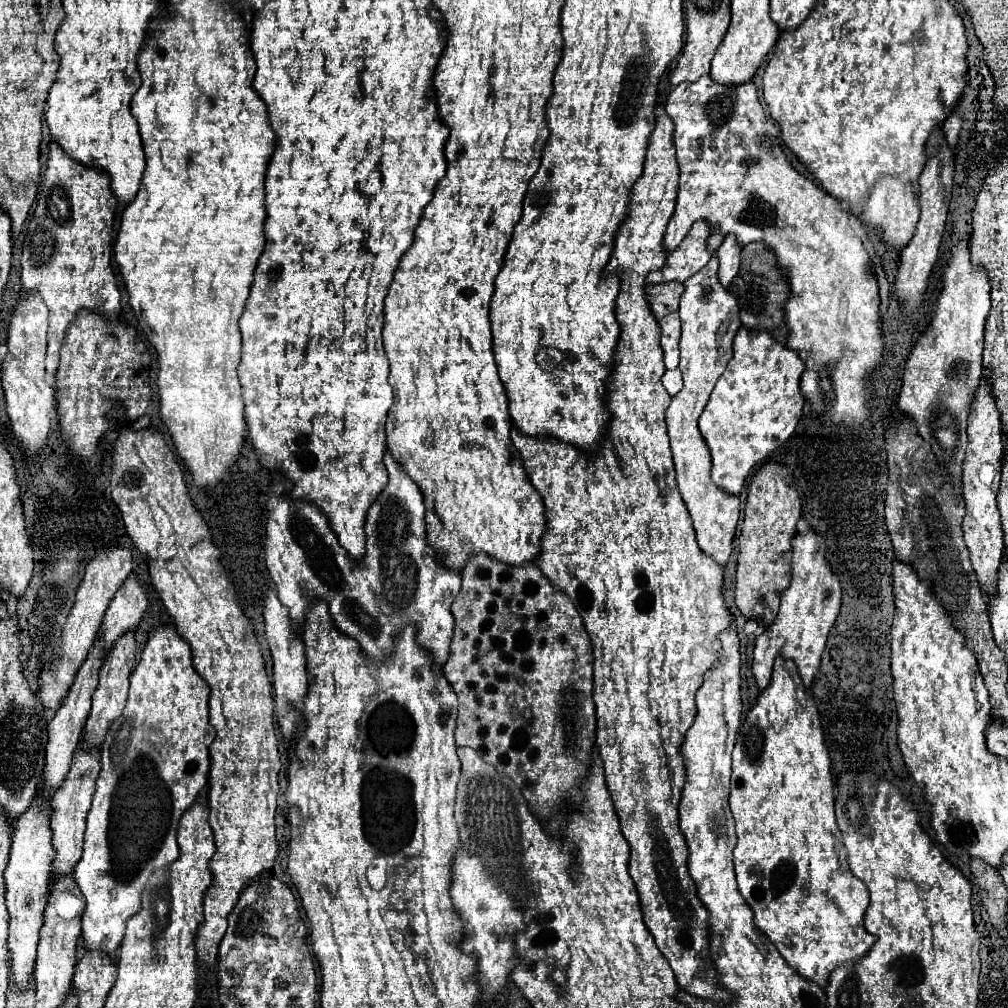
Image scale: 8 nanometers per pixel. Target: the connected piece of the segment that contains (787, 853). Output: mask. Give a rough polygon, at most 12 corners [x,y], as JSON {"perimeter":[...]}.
{"perimeter":[[792,660],[740,726],[740,894],[826,990],[862,960],[818,710]]}

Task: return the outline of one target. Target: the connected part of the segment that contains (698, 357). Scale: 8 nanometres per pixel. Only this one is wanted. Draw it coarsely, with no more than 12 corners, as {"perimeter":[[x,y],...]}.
{"perimeter":[[718,258],[684,282],[666,410],[676,482],[704,554],[726,566],[740,500],[714,488],[698,418],[740,316]]}

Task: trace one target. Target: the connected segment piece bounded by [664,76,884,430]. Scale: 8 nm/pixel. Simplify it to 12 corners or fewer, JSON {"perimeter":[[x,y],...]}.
{"perimeter":[[754,84],[672,88],[672,252],[694,222],[790,286],[812,412],[856,430],[878,280],[840,202],[786,160]]}

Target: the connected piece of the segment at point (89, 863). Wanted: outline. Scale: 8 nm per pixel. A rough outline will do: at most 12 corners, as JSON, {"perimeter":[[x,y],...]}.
{"perimeter":[[172,626],[102,744],[74,880],[112,956],[208,784],[208,684]]}

